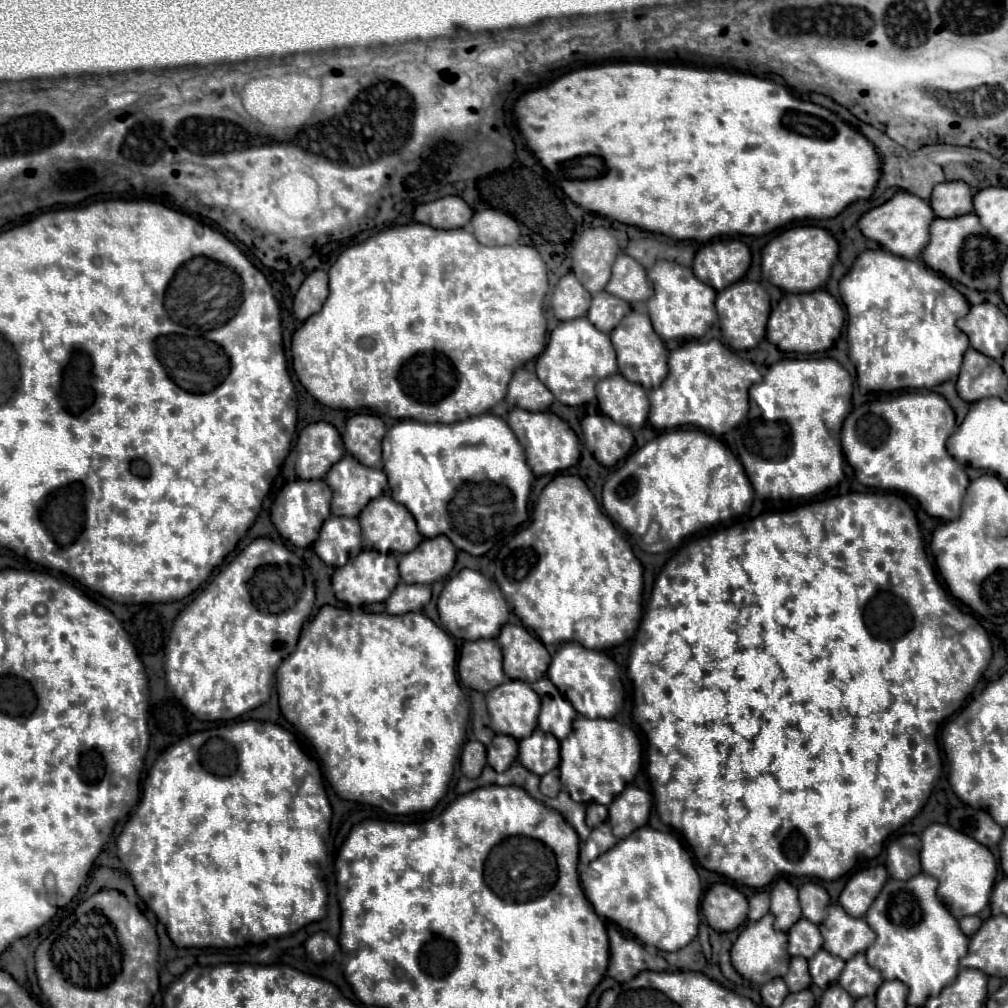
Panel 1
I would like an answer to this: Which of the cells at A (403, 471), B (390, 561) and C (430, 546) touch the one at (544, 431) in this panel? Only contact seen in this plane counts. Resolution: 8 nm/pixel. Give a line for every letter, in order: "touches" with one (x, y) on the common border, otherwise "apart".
A: touches (521, 446)
B: apart
C: apart

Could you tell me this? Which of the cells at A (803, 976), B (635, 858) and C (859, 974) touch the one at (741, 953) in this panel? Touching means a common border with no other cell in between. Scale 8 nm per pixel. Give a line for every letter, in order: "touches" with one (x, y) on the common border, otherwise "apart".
A: touches (788, 967)
B: apart
C: apart

